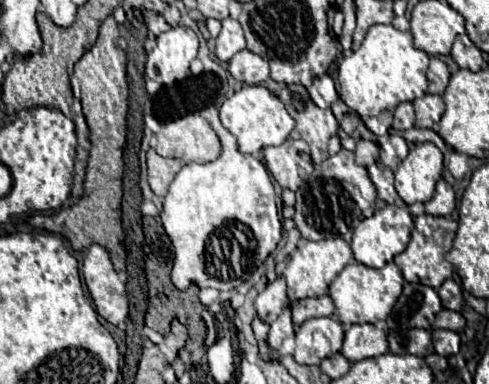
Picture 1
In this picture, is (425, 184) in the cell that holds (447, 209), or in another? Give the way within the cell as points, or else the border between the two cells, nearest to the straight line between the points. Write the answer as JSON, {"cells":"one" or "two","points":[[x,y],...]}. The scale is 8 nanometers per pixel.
{"cells":"two","points":[[425,204],[435,194],[436,184],[439,182],[439,179],[442,178]]}

